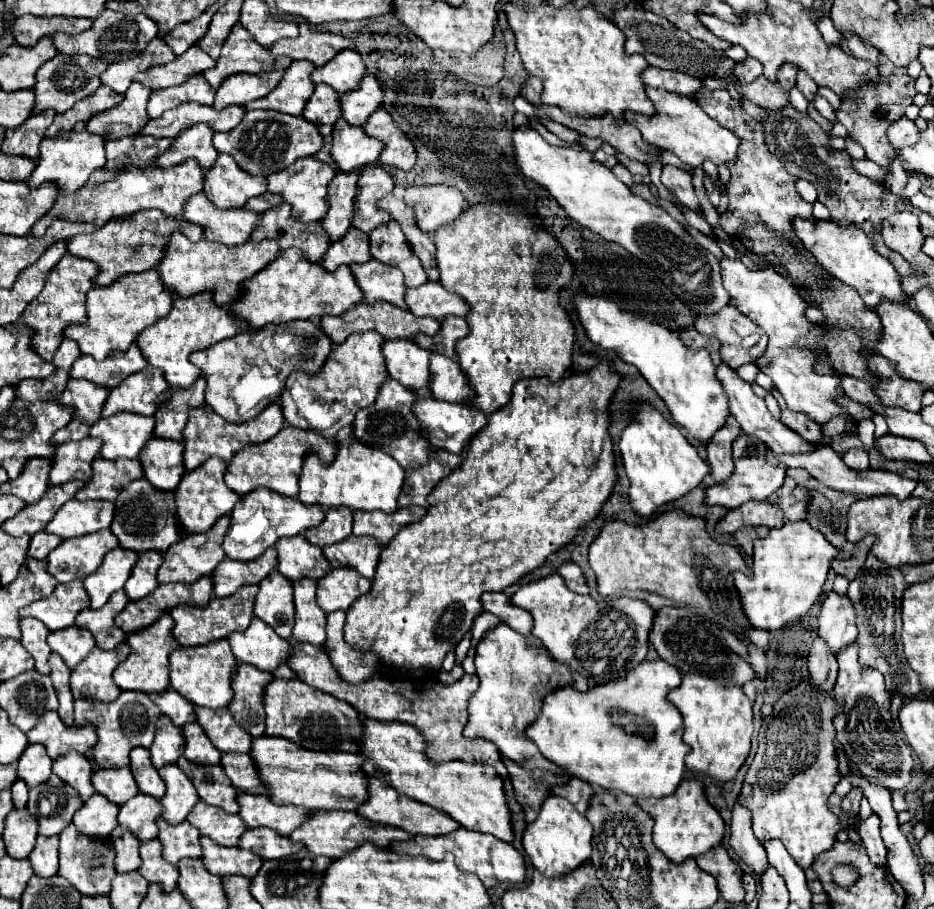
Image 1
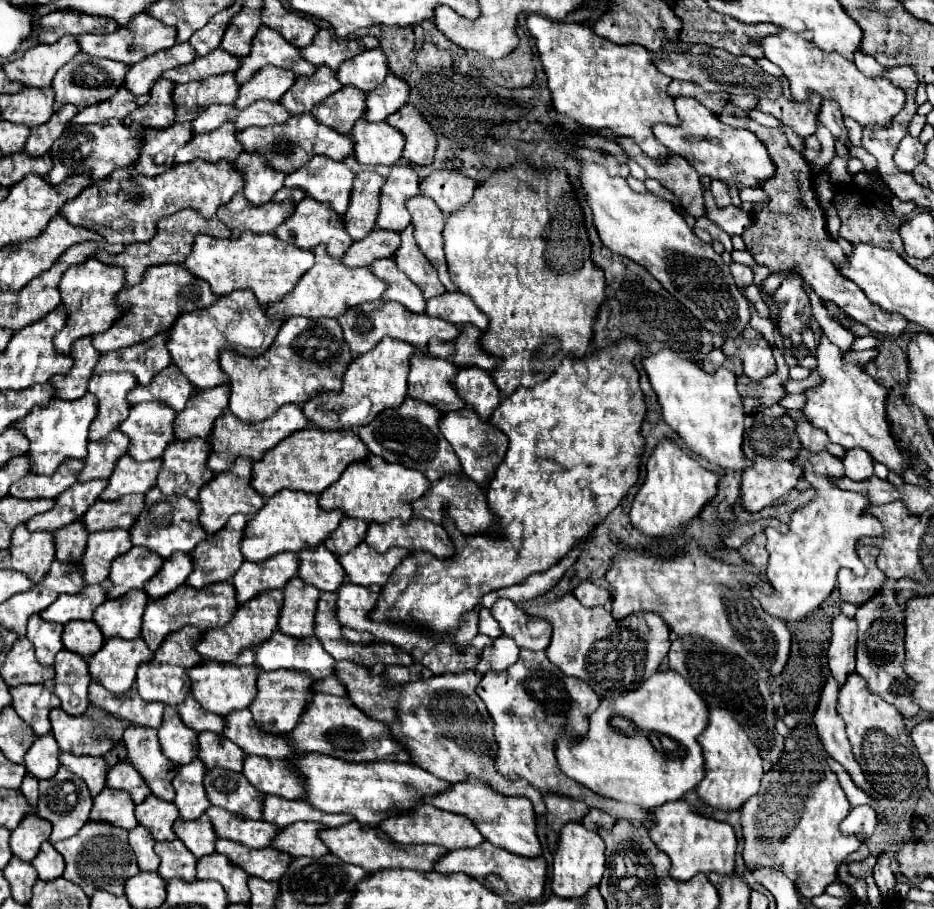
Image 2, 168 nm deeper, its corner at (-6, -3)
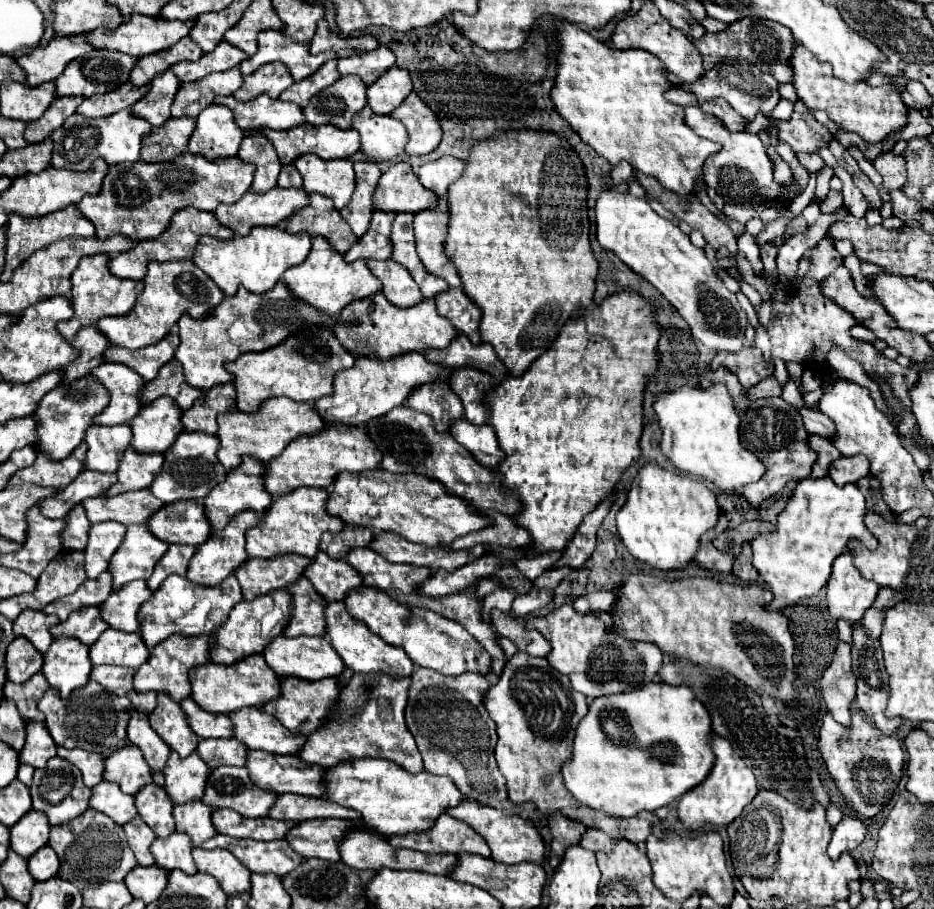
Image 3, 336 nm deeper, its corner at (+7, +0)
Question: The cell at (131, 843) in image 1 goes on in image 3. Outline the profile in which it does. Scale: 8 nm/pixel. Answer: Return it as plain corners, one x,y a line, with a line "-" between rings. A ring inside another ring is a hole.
134,817
134,821
128,821
128,823
124,825
124,833
126,833
126,839
128,839
130,849
132,849
134,855
136,855
138,865
142,865
142,867
154,865
154,857
152,857
152,853
150,853
150,845
152,845
152,841
156,839
156,835
154,835
154,831
142,821
142,817

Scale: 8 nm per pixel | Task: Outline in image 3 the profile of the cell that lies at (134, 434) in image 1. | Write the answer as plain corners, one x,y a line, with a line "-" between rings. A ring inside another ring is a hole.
160,397
142,405
138,415
130,421
130,447
136,453
164,453
182,431
180,415
182,411
170,397

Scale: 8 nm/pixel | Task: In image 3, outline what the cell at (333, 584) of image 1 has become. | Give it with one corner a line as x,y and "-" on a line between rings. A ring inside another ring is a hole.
358,587
346,595
344,605
352,619
364,621
378,637
382,637
390,645
402,647
412,663
418,667
428,667
442,675
458,675
464,671
474,671
482,675
488,673
490,655
478,641
474,641
474,637
470,637
470,633
462,625
430,609
402,605
386,595
388,593
374,587

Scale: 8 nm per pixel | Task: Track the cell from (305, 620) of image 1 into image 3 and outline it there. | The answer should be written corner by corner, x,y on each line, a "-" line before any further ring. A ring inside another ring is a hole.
326,601
324,607
326,615
326,635
332,641
334,651
342,657
344,665
356,673
386,673
390,677
406,677
412,675
412,661
404,649
388,645
382,637
374,635
364,623
354,621
348,617
342,601

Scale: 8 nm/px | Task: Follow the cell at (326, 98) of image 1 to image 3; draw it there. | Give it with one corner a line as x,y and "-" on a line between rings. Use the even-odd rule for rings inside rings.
340,77
328,89
316,93
310,105
304,109
306,121
316,121
310,125
324,125
318,121
328,121
338,129
350,129
352,117
366,107
366,85
358,77

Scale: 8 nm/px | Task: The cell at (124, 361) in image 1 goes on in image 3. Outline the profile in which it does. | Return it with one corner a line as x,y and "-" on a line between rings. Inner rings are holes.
172,331
164,335
156,345
148,345
136,351
124,349
124,347
108,347
104,353
104,361
128,365
144,381
152,381
158,375
158,369
174,359
176,347
178,347
178,333

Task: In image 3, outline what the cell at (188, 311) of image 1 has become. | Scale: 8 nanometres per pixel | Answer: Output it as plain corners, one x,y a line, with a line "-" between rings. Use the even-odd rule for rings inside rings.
282,281
262,295
254,295
240,287
236,295
224,297
222,303
208,311
204,317
180,317
180,345
174,351
174,359
182,363
186,381
192,387
206,391
214,385
224,385
232,381
232,375
224,369
226,361
234,361
246,351
264,351
268,347
274,347
280,341
284,341
290,333
298,331
304,323
324,323
332,327
334,321
336,317
322,317
322,313
314,313
314,309
306,309
306,305
294,301
294,297
286,293
286,285
282,285

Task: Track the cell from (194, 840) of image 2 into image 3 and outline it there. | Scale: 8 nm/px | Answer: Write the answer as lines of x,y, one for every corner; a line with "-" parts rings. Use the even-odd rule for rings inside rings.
190,801
188,805
176,805
174,807
174,821
176,831
186,833
192,839
194,847
200,847
206,839
216,835
216,829
210,821
210,809
208,805
202,805
202,801

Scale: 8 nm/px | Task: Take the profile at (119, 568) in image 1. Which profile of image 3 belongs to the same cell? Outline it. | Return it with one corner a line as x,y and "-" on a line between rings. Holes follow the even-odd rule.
130,525
122,545
110,559
108,571
112,575
112,589
118,591
136,579
150,579
158,559
166,553
168,545
158,541
146,525

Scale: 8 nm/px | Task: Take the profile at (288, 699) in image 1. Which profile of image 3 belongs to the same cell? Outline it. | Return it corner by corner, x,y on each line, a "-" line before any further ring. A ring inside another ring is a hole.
358,673
352,677
352,683
348,683
348,687
340,693
330,715
322,721
322,725
316,731
304,735
306,741
298,751
298,757
302,761
320,767
334,767
336,763
342,761
374,757
394,761
410,773
422,771
422,757
416,749
412,733
406,729
404,723
404,707
410,677
394,679
388,677
386,673
374,673
372,681
378,683
368,687
366,681
364,683
360,681

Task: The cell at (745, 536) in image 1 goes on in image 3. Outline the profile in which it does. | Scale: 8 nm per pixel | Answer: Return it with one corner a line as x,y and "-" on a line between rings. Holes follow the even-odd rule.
744,543
744,545
742,545
742,551
740,551
740,555
736,557
736,561
734,561
732,573
738,575
738,577
740,577
742,581
746,581
746,583
756,581
758,571
752,567
752,549
750,549
750,543

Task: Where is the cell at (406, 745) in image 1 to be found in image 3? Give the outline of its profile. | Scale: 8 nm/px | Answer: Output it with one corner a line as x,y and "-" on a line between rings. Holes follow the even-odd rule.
462,799
456,807
446,809
446,813
468,823
476,833
480,833
492,851
492,859
498,863
516,865
522,861
530,861
530,863
544,861
546,849
544,849
542,837
538,835
536,827
530,821
522,819
520,815
506,815
506,813
502,813
502,809
494,809
490,805
482,805
478,801
470,801
470,799

